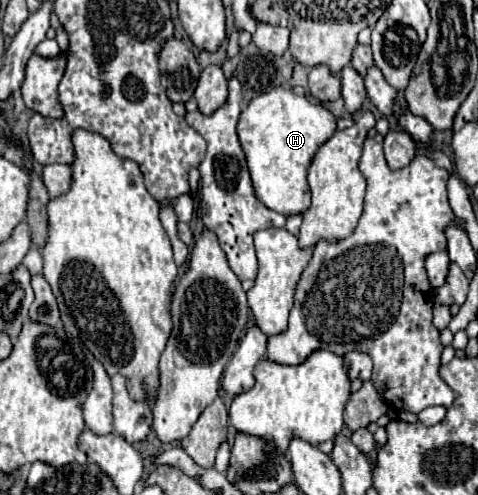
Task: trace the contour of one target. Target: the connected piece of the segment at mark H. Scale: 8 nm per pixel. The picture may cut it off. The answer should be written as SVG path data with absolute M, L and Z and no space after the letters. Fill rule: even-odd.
M281 85L249 101L247 109L241 111L237 133L247 155L255 193L263 205L283 215L303 213L309 207L307 167L321 141L327 141L337 129L335 123L337 117L321 103L313 103Z

